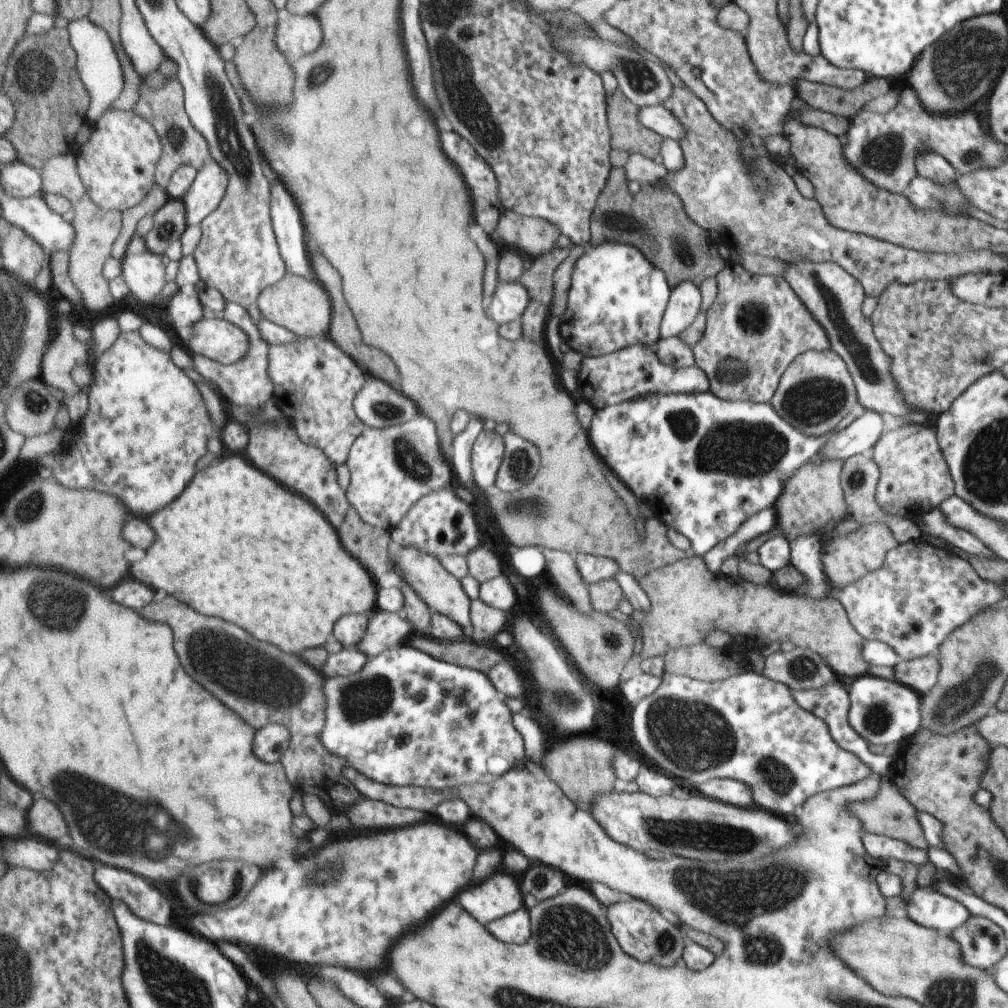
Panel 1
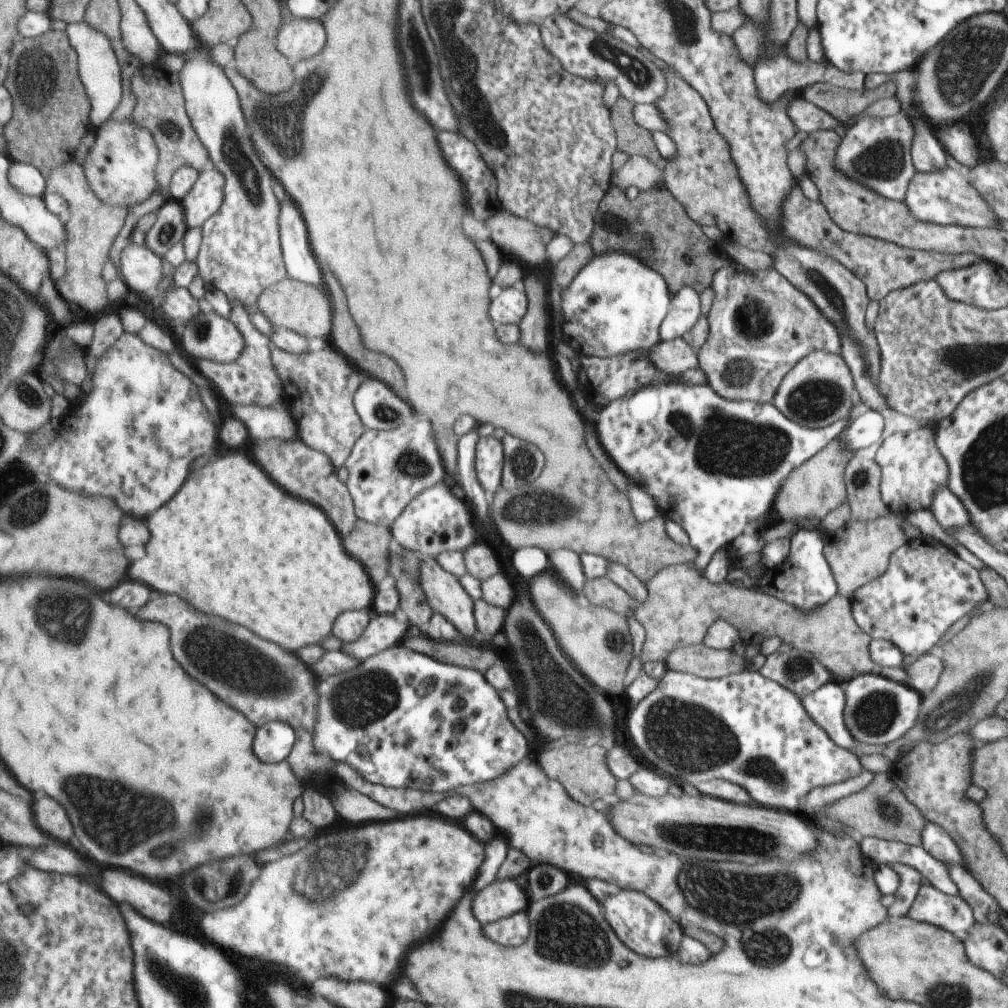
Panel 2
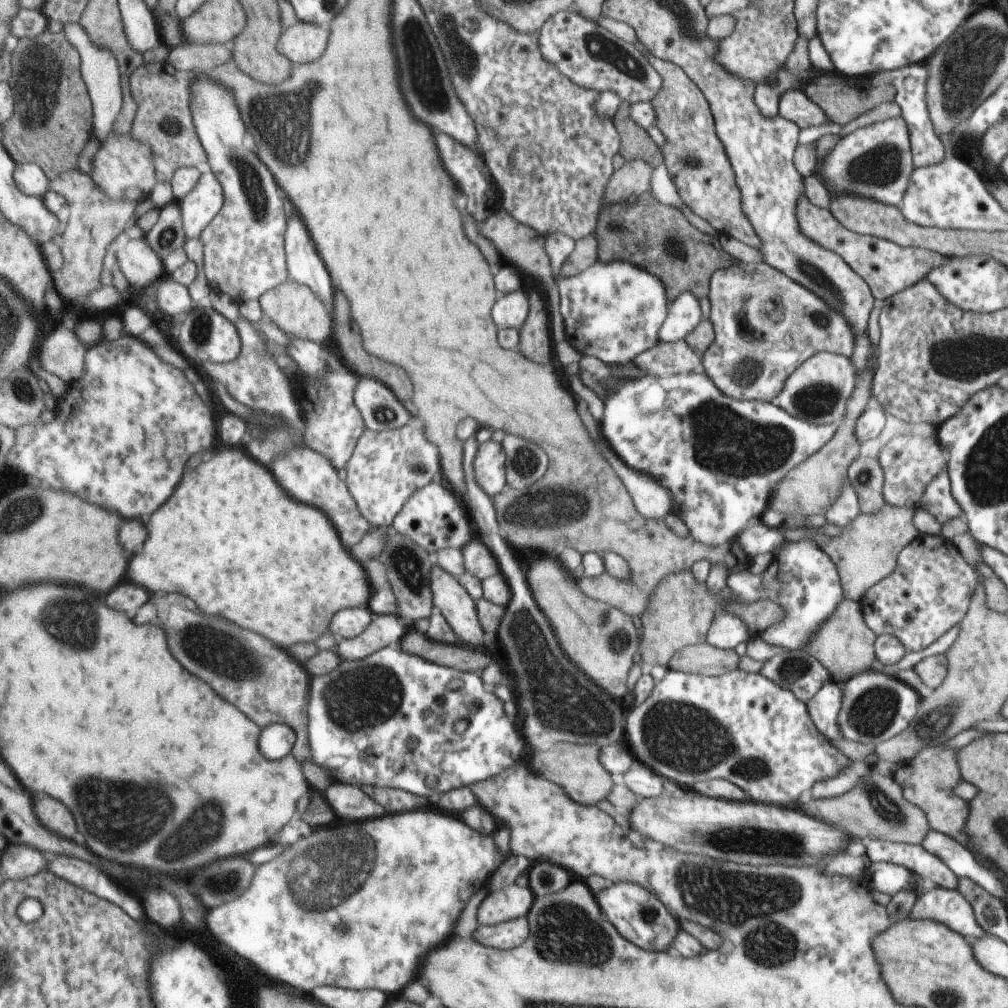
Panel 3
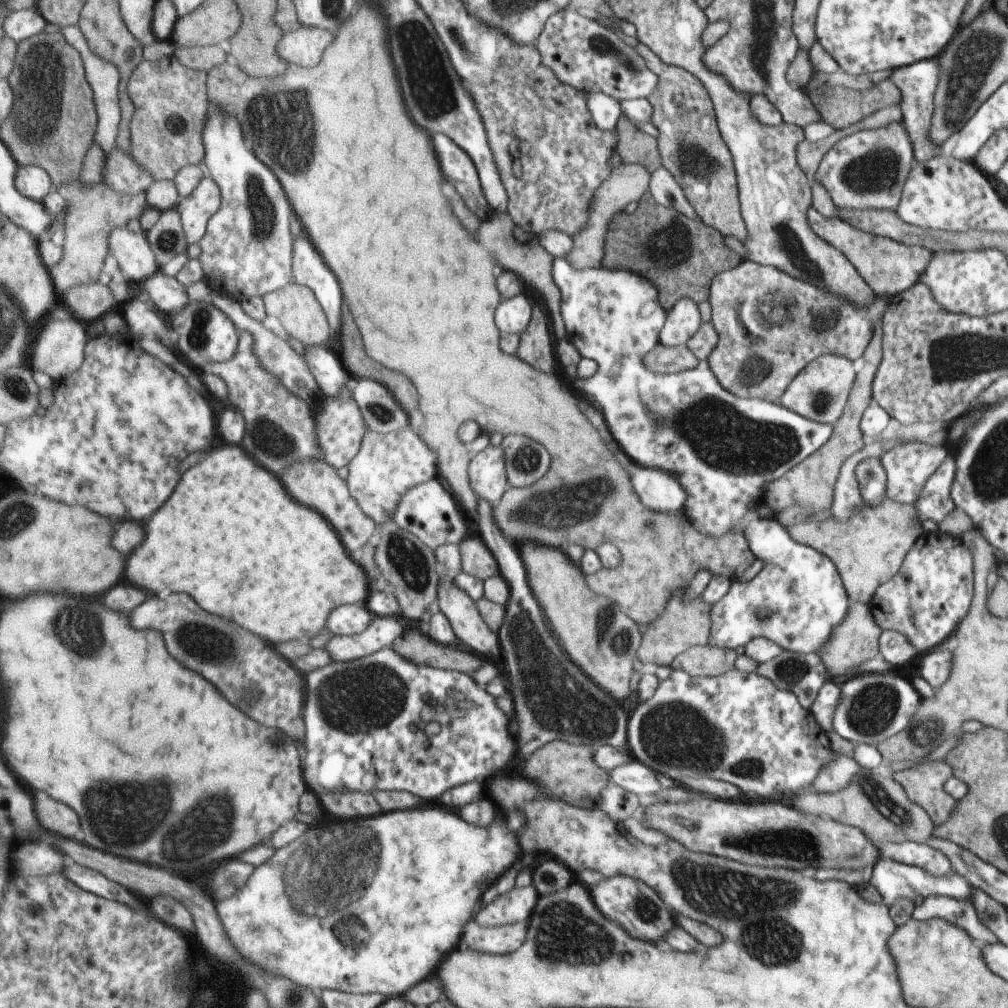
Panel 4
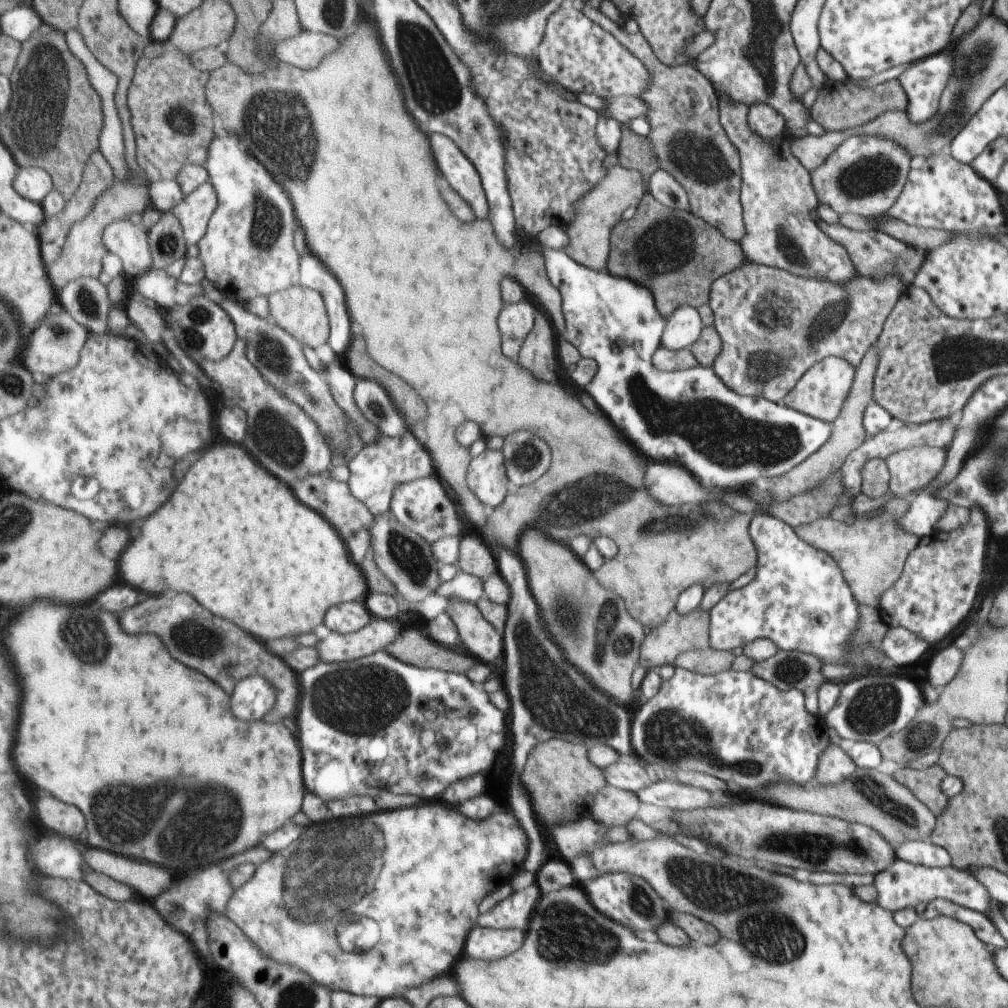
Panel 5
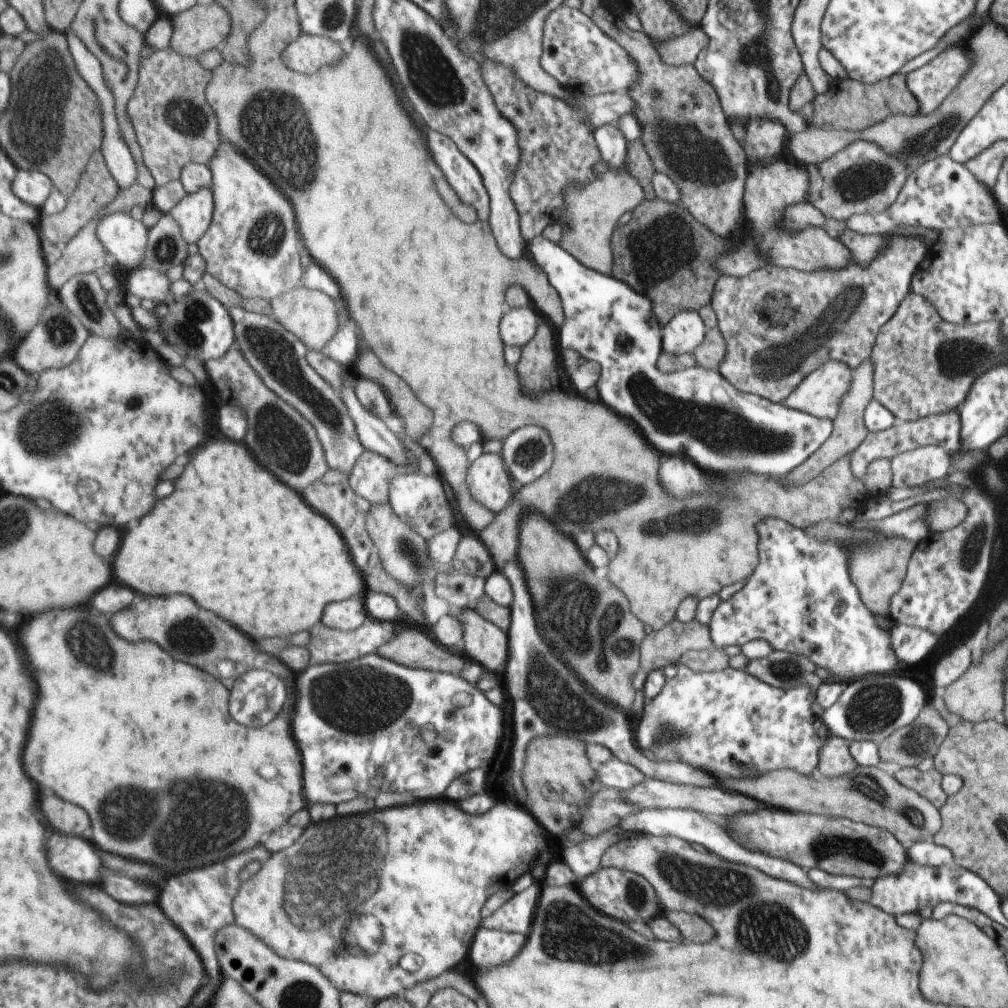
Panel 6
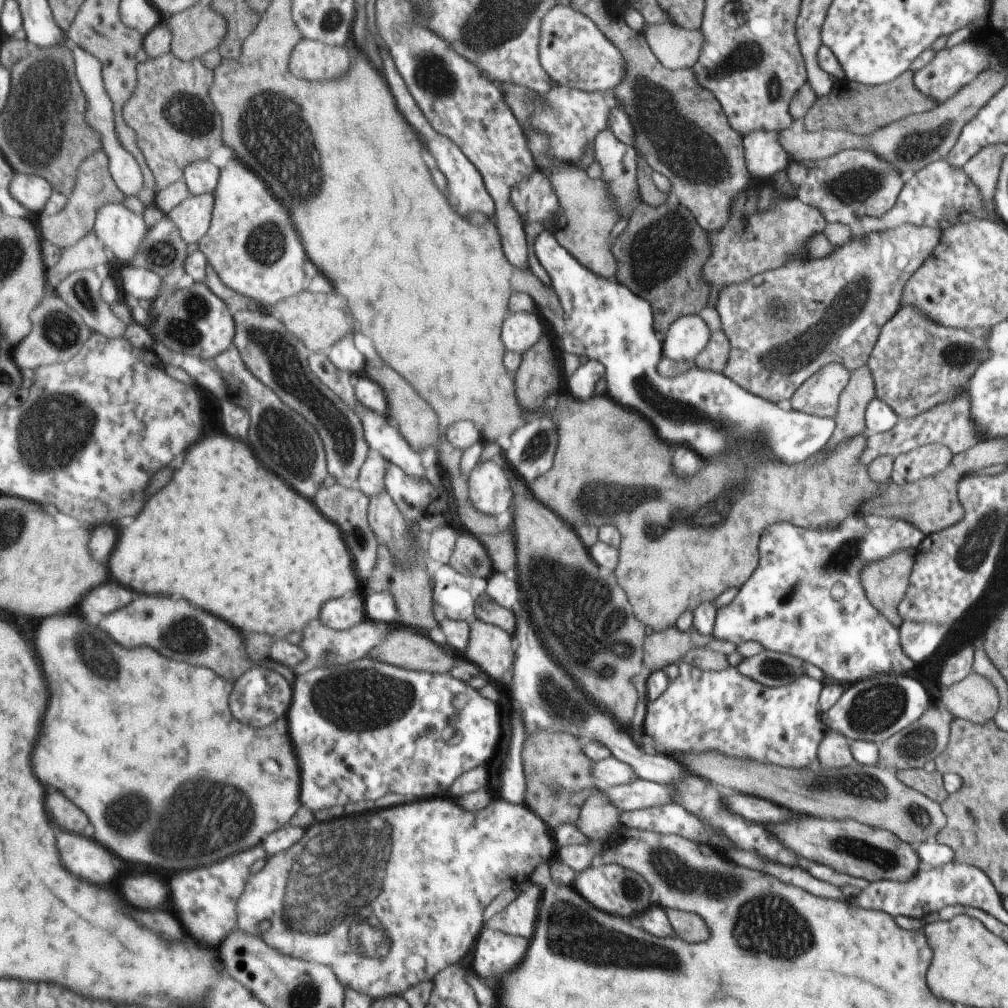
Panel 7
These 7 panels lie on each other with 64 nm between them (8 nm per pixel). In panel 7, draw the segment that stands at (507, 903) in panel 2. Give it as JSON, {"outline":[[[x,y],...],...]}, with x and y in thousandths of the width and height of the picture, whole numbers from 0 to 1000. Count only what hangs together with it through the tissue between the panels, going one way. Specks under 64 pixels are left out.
{"outline":[[[526,878],[517,887],[513,887],[513,891],[505,895],[497,905],[481,913],[481,919],[490,924],[527,933],[532,921],[532,909],[538,888],[538,881]]]}

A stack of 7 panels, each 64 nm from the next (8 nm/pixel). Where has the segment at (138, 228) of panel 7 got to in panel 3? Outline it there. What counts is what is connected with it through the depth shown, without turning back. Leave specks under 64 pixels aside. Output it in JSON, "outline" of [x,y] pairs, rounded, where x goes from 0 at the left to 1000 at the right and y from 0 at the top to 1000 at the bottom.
{"outline":[[[144,236],[127,237],[124,243],[114,248],[113,255],[128,283],[143,287],[163,274],[161,256]]]}

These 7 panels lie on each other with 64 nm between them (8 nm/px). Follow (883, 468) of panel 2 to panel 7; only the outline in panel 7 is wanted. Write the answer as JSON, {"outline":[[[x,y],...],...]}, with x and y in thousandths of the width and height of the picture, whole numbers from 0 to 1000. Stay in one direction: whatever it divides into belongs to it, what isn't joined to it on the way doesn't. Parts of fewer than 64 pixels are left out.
{"outline":[[[924,439],[891,450],[885,456],[883,476],[890,481],[932,471],[946,452],[938,441]]]}

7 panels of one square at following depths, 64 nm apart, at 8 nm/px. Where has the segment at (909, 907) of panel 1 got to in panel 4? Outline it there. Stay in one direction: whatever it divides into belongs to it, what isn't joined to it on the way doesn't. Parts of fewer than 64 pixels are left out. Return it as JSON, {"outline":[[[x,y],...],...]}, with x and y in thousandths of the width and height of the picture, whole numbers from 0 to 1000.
{"outline":[[[939,888],[919,889],[912,899],[907,899],[904,911],[917,914],[931,911],[957,924],[961,931],[971,938],[989,936],[983,925],[970,914],[967,902],[958,893]]]}

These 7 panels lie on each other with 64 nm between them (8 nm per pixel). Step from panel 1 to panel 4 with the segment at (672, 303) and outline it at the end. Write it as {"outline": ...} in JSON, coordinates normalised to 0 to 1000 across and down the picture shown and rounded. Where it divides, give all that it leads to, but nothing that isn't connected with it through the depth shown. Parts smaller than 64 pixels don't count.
{"outline":[[[680,295],[663,309],[663,315],[655,329],[655,338],[660,343],[680,341],[681,337],[696,320],[690,300]]]}

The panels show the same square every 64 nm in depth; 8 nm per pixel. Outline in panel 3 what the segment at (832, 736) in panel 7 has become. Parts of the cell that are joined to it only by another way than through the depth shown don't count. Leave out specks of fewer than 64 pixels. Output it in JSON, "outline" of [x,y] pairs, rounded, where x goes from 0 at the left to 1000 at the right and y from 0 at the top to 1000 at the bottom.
{"outline":[[[843,755],[830,770],[811,775],[803,786],[803,793],[823,793],[844,785],[857,770],[863,767],[865,761],[856,755]]]}

